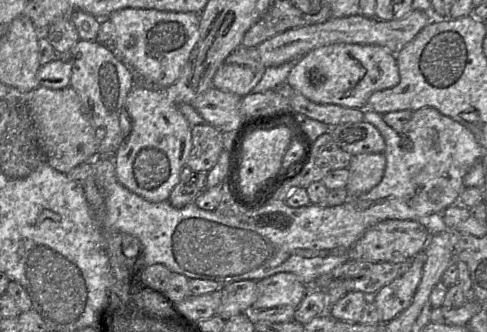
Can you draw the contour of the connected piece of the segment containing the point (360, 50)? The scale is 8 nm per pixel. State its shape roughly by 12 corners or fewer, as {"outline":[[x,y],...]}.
{"outline":[[336,43],[298,58],[286,82],[318,104],[365,110],[400,81],[396,54]]}

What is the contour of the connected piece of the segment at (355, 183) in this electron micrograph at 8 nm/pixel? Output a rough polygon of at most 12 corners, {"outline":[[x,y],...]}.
{"outline":[[384,153],[351,157],[346,189],[367,193],[382,180]]}

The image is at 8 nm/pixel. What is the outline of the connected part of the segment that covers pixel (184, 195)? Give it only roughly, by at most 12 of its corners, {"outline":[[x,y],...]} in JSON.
{"outline":[[184,167],[169,203],[183,208],[206,190],[207,172]]}

